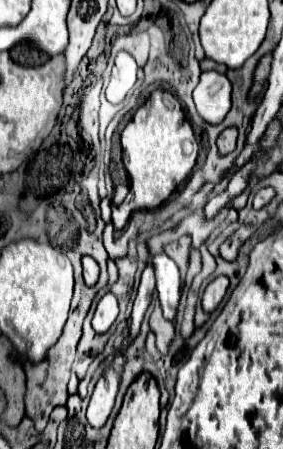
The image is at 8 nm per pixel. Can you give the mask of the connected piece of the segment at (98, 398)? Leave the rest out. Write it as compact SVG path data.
M117 355L113 359L113 365L117 367L117 371L109 369L95 385L95 391L93 391L89 407L87 407L87 421L95 429L101 429L107 423L109 415L111 415L115 395L117 395L117 387L119 387L119 377L121 377L119 369L123 367L123 363L125 363L123 355Z

